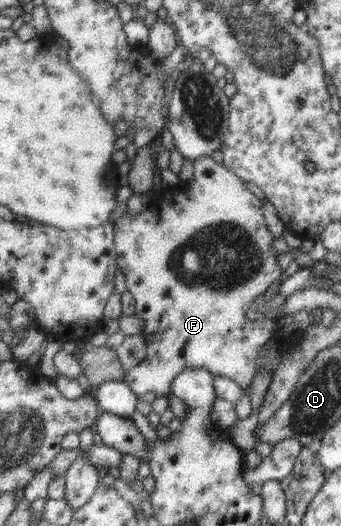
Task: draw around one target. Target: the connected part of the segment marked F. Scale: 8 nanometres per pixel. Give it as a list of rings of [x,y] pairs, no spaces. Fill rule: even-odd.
[[[205,155],[193,161],[193,178],[187,182],[186,191],[168,191],[172,193],[172,205],[164,207],[166,213],[162,211],[162,207],[158,207],[158,211],[144,210],[137,215],[124,215],[114,222],[114,243],[115,256],[117,266],[125,275],[125,283],[127,290],[132,294],[135,301],[135,314],[144,322],[144,332],[142,337],[146,341],[147,355],[145,359],[138,365],[132,367],[126,372],[125,383],[130,390],[138,396],[146,393],[155,393],[157,397],[169,398],[172,393],[172,383],[174,378],[184,371],[184,367],[201,368],[208,371],[213,377],[230,378],[236,382],[242,389],[250,385],[256,376],[258,366],[258,351],[263,348],[264,344],[273,338],[273,333],[279,329],[277,321],[268,319],[248,319],[244,312],[255,297],[262,296],[268,287],[276,283],[284,277],[281,267],[278,265],[277,252],[272,246],[273,236],[268,230],[268,225],[264,219],[262,211],[263,201],[256,195],[253,195],[246,187],[243,179],[240,179],[235,173],[232,173],[223,163],[214,161],[210,155]]]

